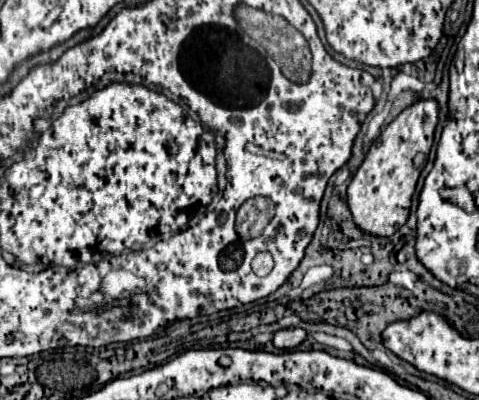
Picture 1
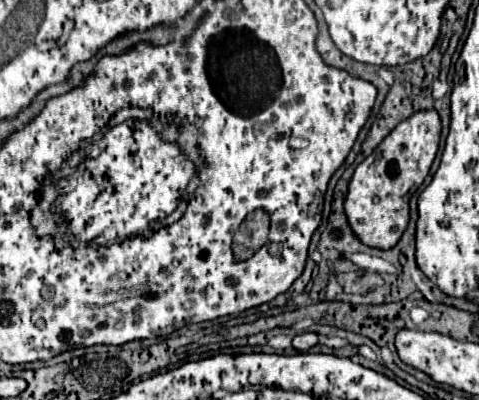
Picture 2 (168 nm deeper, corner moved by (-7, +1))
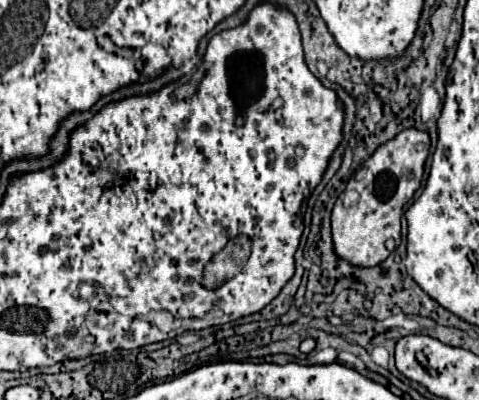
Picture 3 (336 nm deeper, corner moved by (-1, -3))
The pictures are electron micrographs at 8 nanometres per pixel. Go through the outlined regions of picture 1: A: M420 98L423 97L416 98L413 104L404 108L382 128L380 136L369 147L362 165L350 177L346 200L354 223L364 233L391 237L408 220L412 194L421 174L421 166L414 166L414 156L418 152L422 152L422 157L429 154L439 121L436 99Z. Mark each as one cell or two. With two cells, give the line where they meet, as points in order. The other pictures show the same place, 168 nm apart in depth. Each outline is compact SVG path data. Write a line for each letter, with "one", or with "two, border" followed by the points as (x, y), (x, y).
A: one

